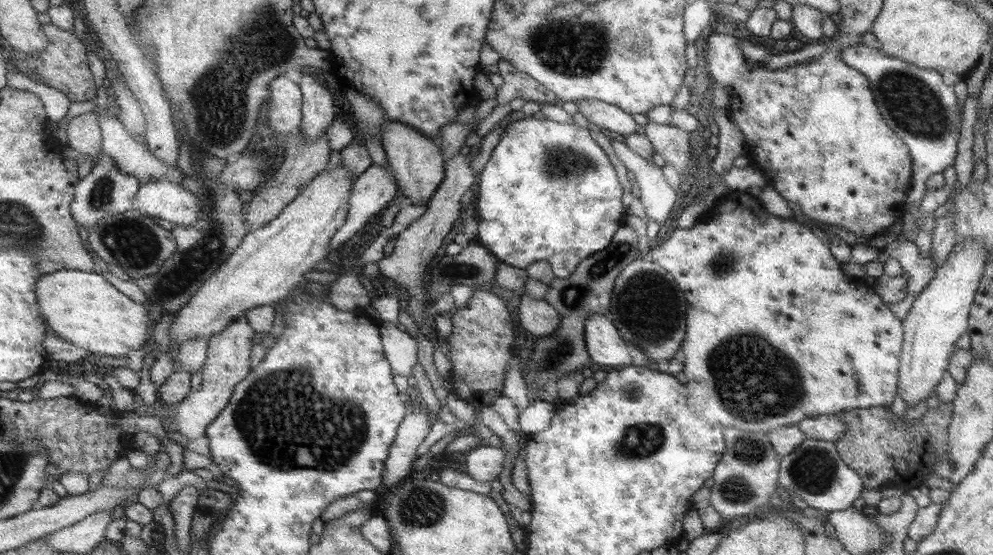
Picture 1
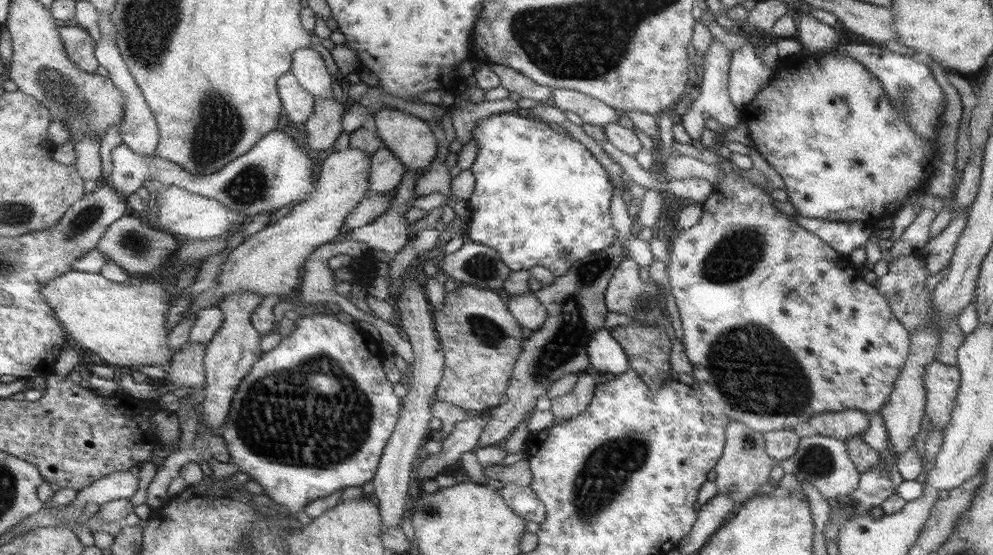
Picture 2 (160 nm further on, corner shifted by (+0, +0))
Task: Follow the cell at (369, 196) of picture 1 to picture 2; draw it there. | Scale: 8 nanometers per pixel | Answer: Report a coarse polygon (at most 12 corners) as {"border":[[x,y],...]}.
{"border":[[382,145],[370,157],[367,193],[395,189],[405,171]]}

